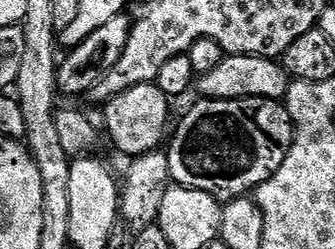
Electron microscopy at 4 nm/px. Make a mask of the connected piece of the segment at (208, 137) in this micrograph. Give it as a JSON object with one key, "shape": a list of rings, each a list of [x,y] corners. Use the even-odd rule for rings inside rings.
{"shape":[[[200,98],[198,102],[188,109],[187,116],[180,121],[176,131],[174,128],[170,136],[165,154],[172,180],[181,187],[201,189],[201,193],[209,193],[220,201],[251,195],[255,188],[260,187],[269,177],[273,177],[277,169],[281,169],[295,140],[295,127],[291,123],[286,106],[273,99]]]}

